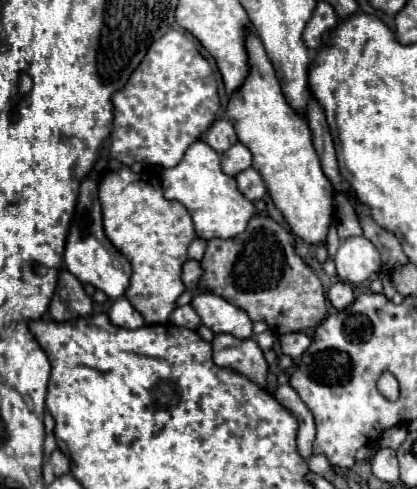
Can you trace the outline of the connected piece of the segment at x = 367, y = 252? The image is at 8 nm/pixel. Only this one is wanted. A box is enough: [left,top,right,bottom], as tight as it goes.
[335,236,381,284]

